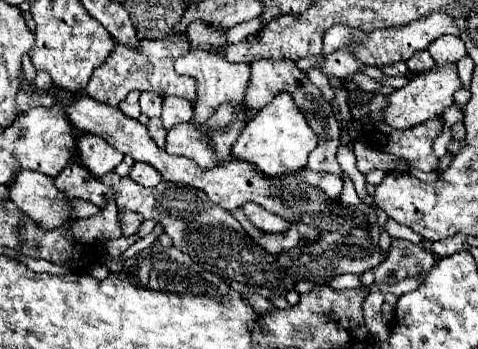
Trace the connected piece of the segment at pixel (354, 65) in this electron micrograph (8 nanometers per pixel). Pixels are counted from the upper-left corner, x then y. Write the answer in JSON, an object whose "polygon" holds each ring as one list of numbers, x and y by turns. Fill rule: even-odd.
{"polygon":[[335,50,333,54,325,56,323,62,319,64,319,70,325,76,337,76,337,78,345,78,351,74,359,74,361,70,361,62,349,52,349,50]]}

